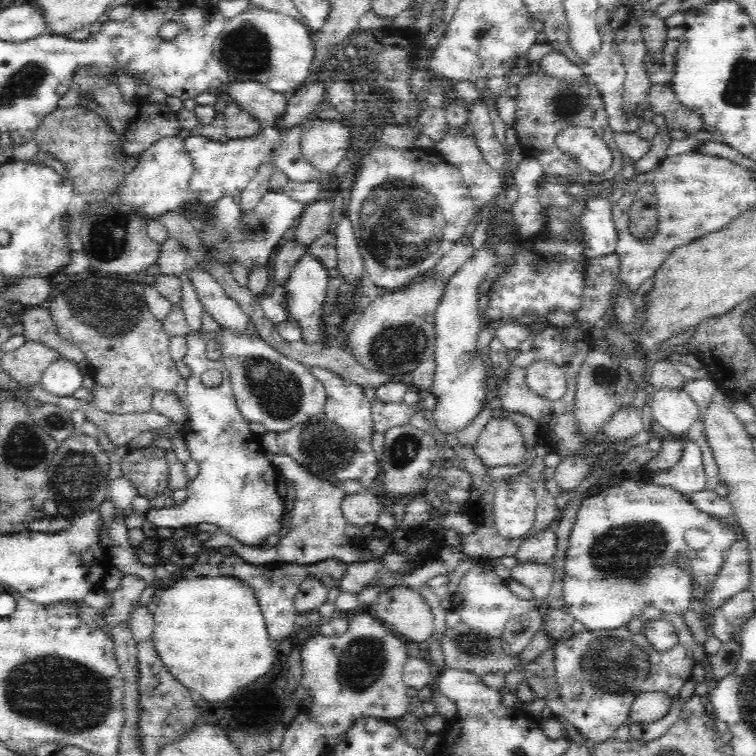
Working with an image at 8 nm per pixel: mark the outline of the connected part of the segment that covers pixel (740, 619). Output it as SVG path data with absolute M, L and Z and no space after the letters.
M750 588L735 594L713 612L712 633L720 642L736 639L744 623L752 616L754 599Z

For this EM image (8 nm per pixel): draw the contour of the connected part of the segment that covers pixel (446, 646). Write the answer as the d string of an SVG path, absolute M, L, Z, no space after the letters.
M462 622L453 628L446 627L439 640L441 640L439 643L444 655L444 664L448 668L464 670L480 677L489 673L506 677L508 672L516 669L518 664L519 654L505 652L504 642L501 638L490 636Z

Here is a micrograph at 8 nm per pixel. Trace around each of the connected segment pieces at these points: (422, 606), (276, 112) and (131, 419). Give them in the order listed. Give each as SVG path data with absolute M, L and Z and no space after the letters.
M396 586L379 594L372 614L391 632L414 642L428 641L435 621L431 609L416 590Z
M237 80L229 83L223 93L263 126L274 126L286 110L284 95L270 90L261 82Z
M79 399L76 408L80 408L78 410L84 413L85 420L102 429L115 447L127 446L141 432L167 428L171 424L167 416L153 409L142 414L110 414L96 408L94 403L88 402L88 399Z

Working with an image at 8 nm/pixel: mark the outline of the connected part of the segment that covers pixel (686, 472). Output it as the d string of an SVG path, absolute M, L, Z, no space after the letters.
M686 440L682 456L676 466L657 472L650 482L662 487L674 487L682 494L689 495L706 488L706 474L702 466L702 451L697 443Z

